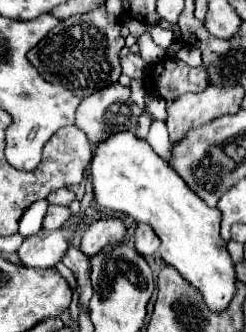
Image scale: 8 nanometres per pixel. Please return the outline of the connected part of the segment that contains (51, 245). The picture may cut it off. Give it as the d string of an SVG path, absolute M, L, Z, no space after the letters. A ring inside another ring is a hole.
M57 229L57 231L45 231L27 237L21 247L17 249L17 257L21 265L25 267L55 267L61 257L63 249L71 243L75 231L73 229Z

